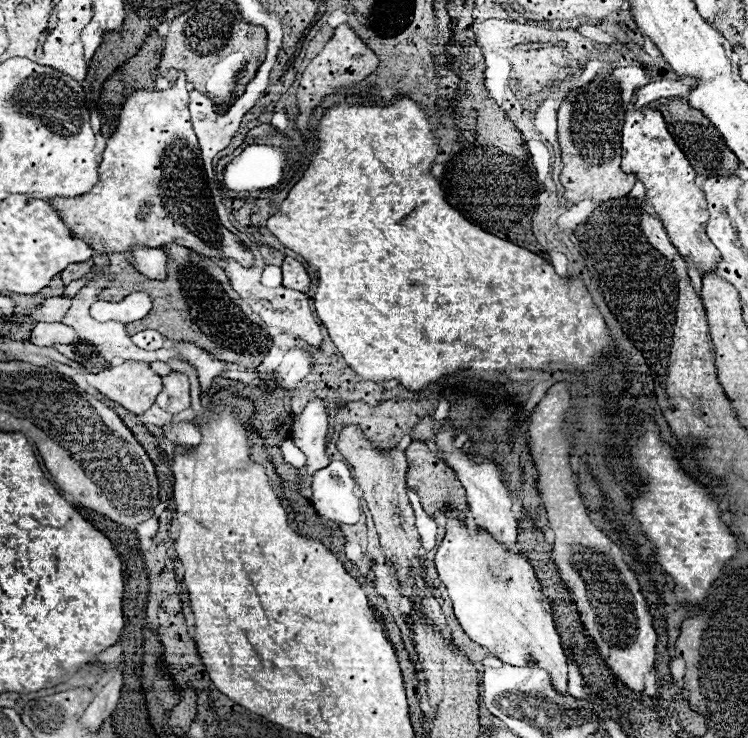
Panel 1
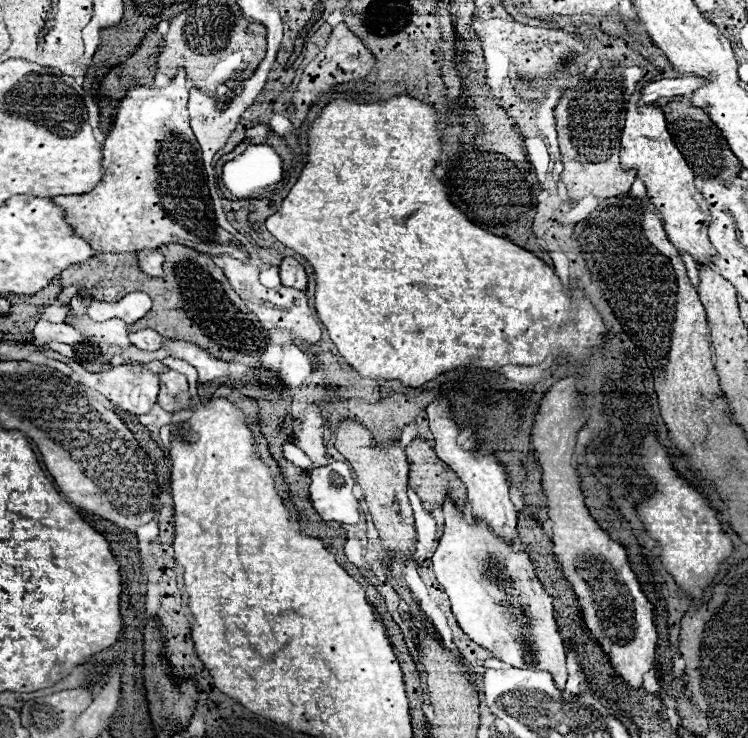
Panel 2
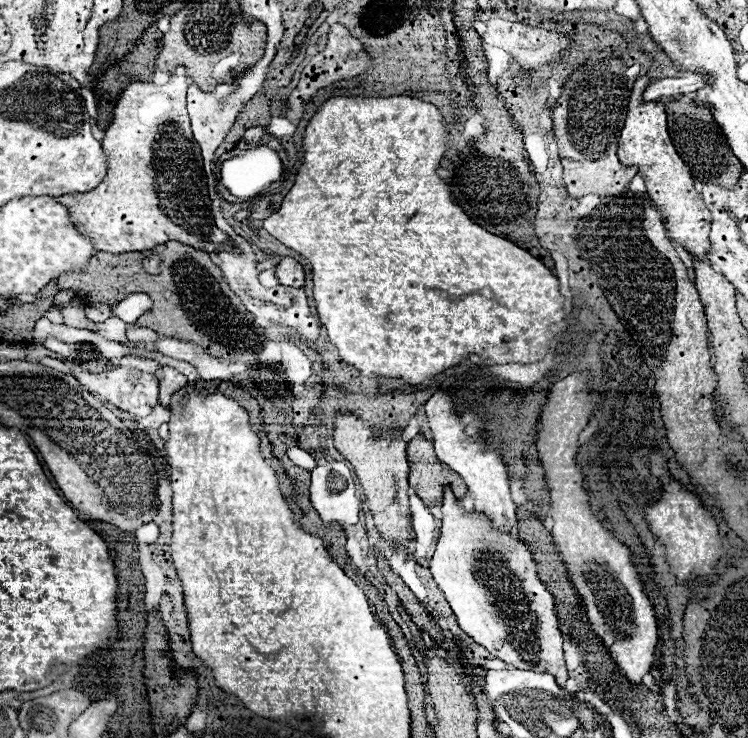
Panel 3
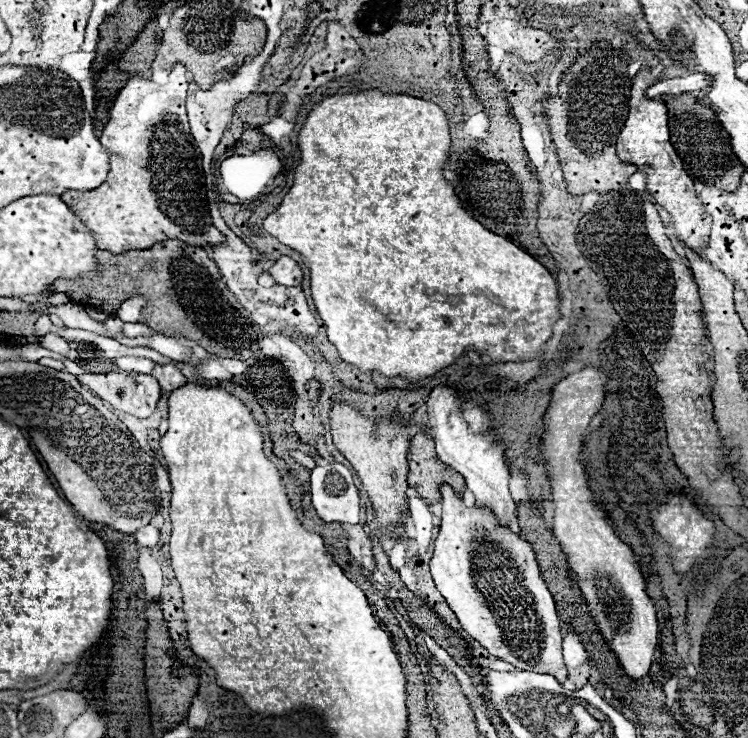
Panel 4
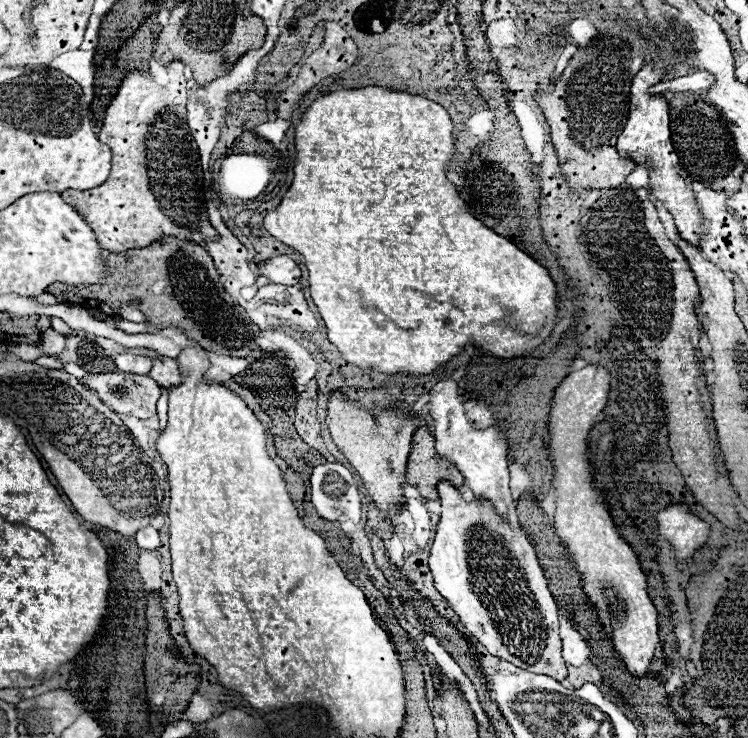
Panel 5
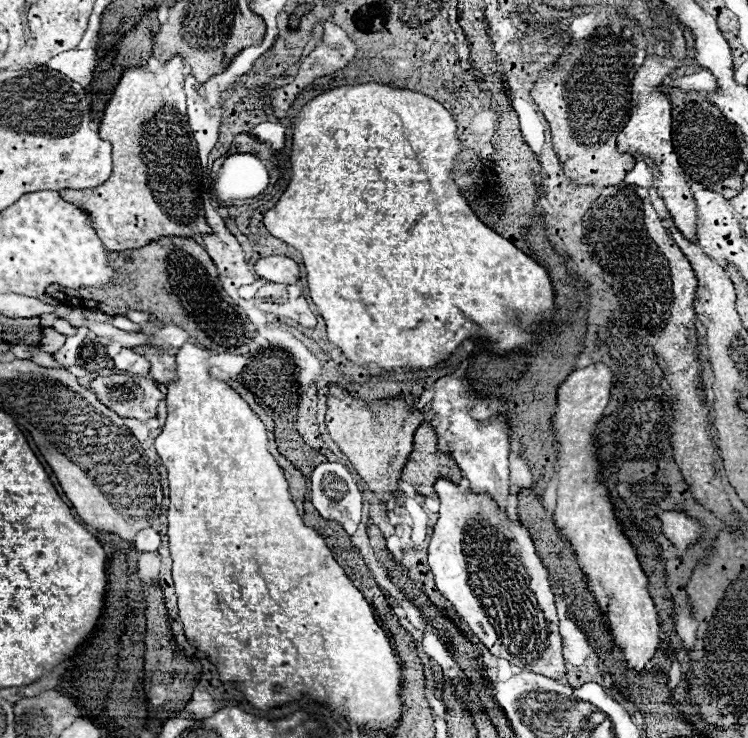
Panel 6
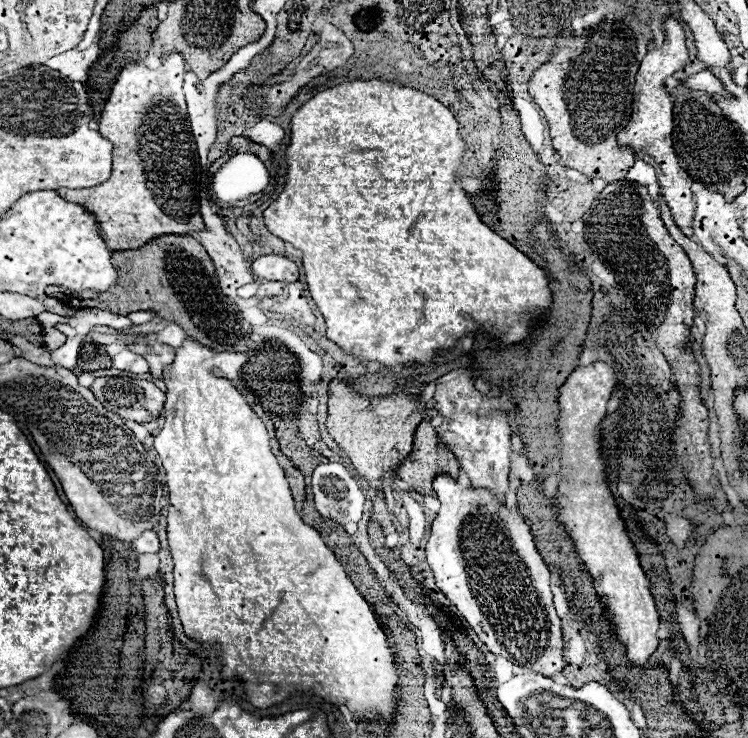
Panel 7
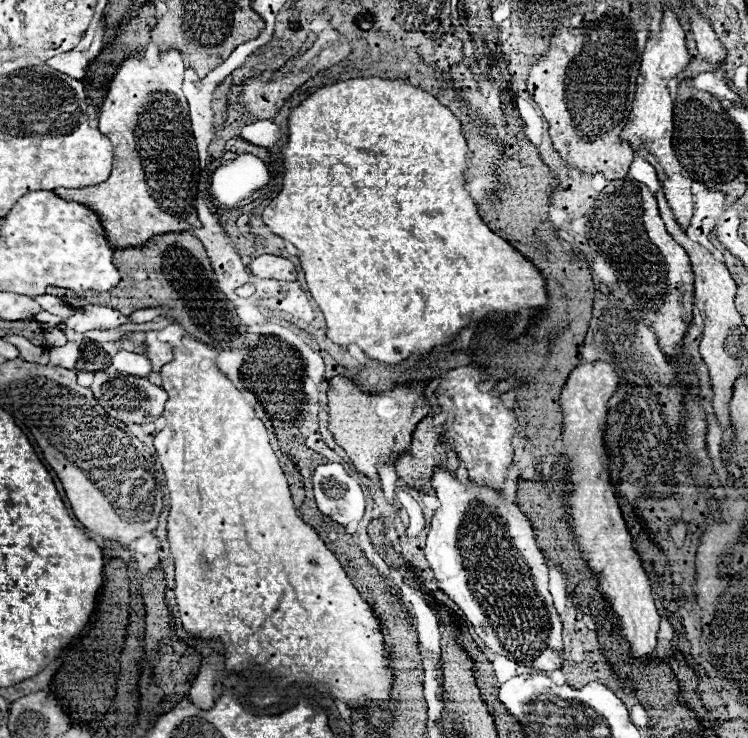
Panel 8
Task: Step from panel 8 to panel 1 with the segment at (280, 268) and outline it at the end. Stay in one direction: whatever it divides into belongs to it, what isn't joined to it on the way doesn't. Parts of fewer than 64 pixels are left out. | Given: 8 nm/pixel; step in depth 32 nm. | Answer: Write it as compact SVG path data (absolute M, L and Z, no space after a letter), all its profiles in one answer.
M286 258L282 262L282 284L286 288L292 288L292 290L300 290L300 292L308 292L308 286L310 286L310 278L304 270L304 266L294 260L294 258Z

